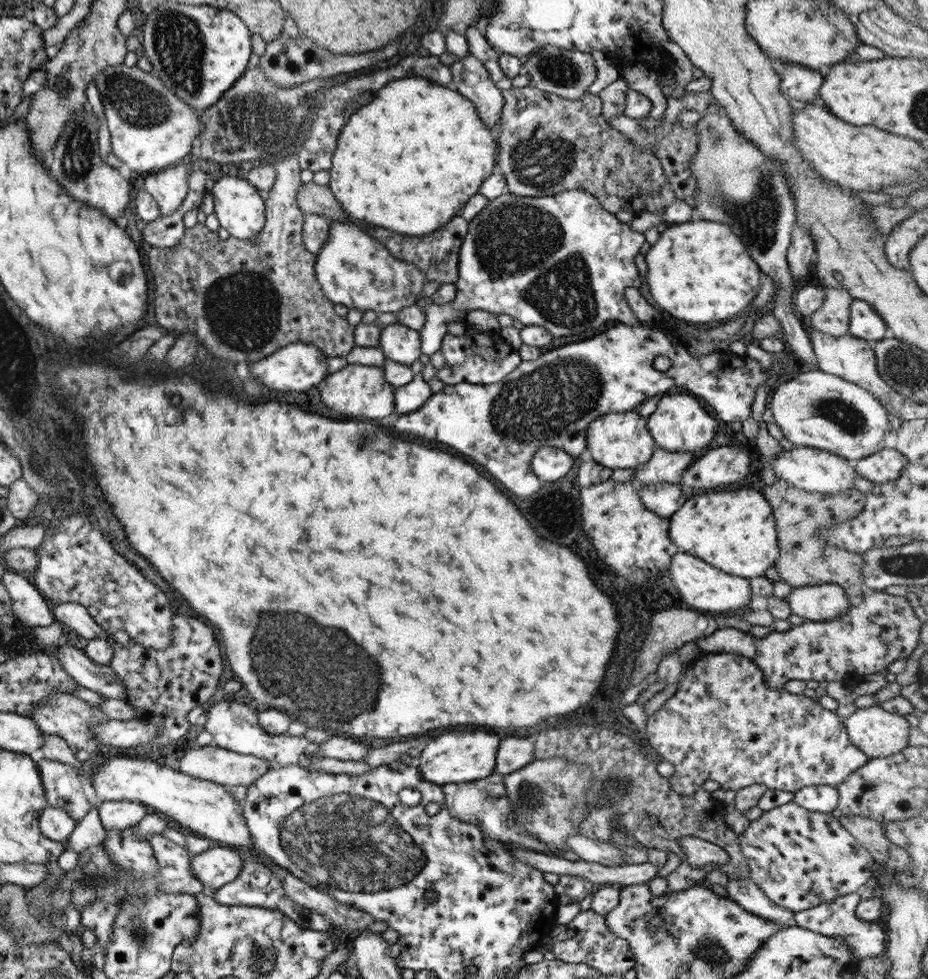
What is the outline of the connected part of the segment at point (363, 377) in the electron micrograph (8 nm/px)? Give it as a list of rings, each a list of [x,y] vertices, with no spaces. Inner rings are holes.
[[[348,364],[345,368],[326,375],[319,386],[321,402],[347,419],[378,418],[386,421],[392,415],[395,388],[385,380],[383,373],[383,369],[378,366]]]

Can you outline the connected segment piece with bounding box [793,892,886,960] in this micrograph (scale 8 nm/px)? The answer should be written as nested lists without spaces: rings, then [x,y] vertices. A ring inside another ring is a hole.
[[[853,892],[819,906],[793,913],[795,925],[826,937],[843,939],[852,950],[853,957],[858,960],[873,958],[886,948],[884,929],[881,921],[862,921],[854,915],[859,901],[859,892]]]

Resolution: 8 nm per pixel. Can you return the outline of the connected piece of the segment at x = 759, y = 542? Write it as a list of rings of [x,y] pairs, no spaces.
[[[737,490],[737,492],[713,492],[693,496],[684,502],[668,517],[668,537],[677,547],[679,553],[693,554],[703,562],[719,568],[721,572],[747,580],[764,577],[768,568],[774,567],[778,555],[778,544],[775,540],[773,516],[767,500],[755,490]]]

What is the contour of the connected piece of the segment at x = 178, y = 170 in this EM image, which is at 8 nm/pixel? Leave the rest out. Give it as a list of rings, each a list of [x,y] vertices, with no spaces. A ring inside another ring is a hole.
[[[183,162],[145,176],[143,190],[155,199],[160,215],[171,216],[181,209],[188,191],[188,171]]]

